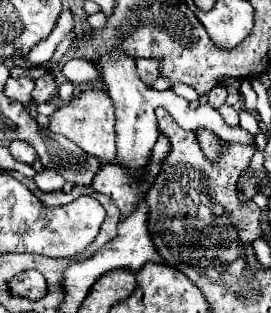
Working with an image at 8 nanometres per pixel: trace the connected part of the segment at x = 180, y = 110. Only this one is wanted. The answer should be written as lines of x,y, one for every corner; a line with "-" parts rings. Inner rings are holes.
111,48
107,54
103,54
97,60
97,68
101,72
103,84
107,86
107,94
113,100
115,106
115,118
117,118
117,160
121,160
121,164
125,164
131,172
141,174
143,166
149,160
149,152
153,148
153,144
159,136
159,129
155,129
155,108
163,107
169,111
174,117
175,122
186,131
193,131
195,128
207,128
211,132
215,132
219,138
227,140
227,142
241,142
241,144
253,144
255,146
255,136
251,132
247,132
241,126
229,126
221,114
211,108
209,104
199,104
192,109
189,102
181,96
177,96
173,90
151,90
147,84
141,82
139,74
137,74
137,60
117,48

